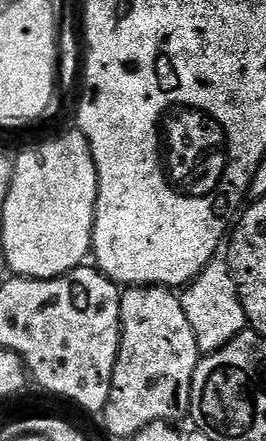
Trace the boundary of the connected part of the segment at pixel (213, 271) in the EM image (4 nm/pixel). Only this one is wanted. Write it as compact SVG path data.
M215 258L180 293L181 305L195 330L197 345L202 354L208 354L227 346L240 332L246 331L247 321L241 295L225 258Z

